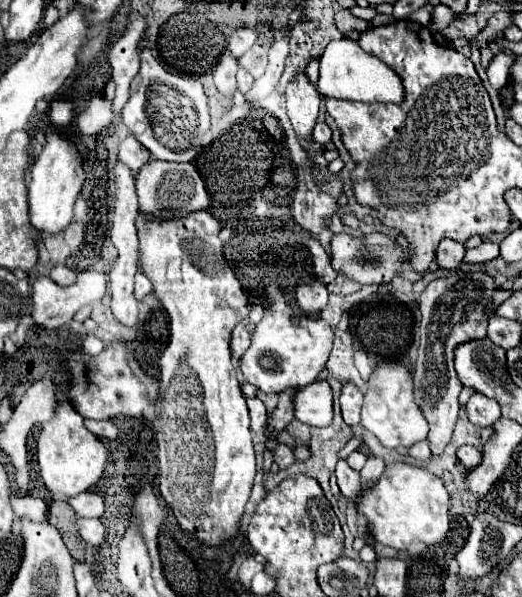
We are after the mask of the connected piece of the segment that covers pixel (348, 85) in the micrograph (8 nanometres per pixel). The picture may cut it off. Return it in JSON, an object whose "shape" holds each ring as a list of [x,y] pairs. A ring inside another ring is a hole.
{"shape":[[[342,37],[338,41],[328,43],[324,55],[320,57],[320,79],[318,91],[322,97],[330,99],[348,99],[348,101],[364,101],[364,103],[402,103],[404,101],[404,85],[402,79],[378,57],[366,53],[356,41]]]}

